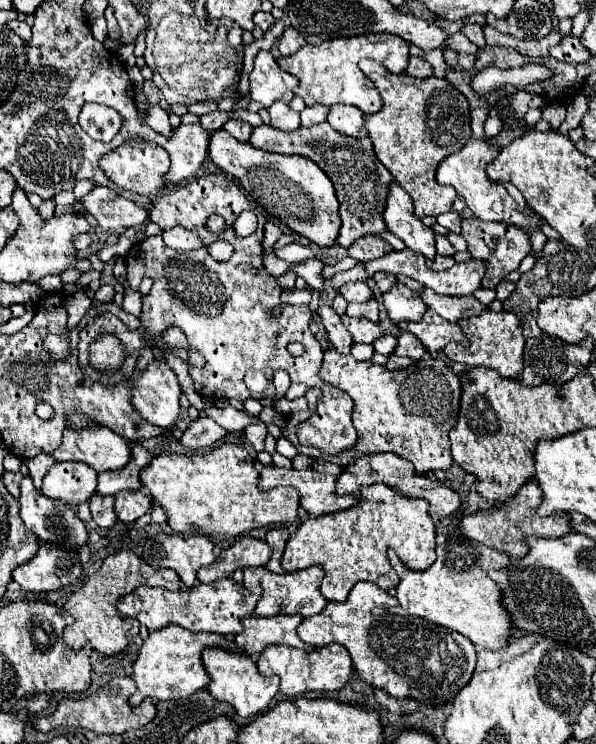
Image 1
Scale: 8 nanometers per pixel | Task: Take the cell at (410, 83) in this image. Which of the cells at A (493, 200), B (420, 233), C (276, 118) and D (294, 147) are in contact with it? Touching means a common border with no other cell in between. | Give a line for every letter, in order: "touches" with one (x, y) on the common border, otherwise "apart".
A: touches (441, 163)
B: touches (410, 199)
C: apart
D: touches (379, 159)

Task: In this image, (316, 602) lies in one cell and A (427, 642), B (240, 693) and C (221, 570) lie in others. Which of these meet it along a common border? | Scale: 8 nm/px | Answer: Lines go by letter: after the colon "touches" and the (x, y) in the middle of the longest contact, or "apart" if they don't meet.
A: touches (317, 613)
B: apart
C: touches (253, 566)

